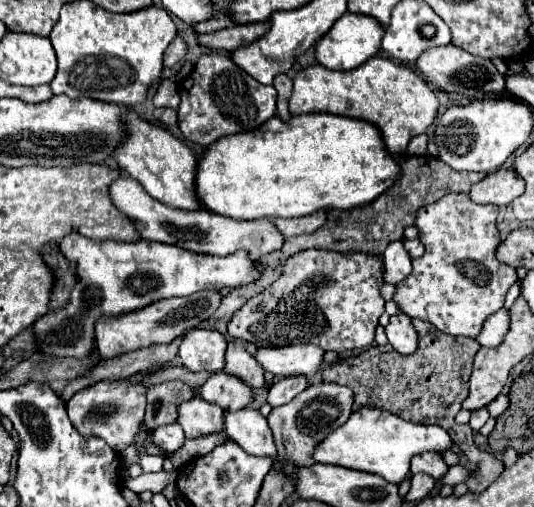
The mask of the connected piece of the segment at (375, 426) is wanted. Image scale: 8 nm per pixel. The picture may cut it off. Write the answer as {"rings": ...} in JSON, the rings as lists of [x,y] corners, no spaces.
{"rings":[[[364,406],[358,412],[352,412],[344,426],[334,430],[318,444],[318,448],[314,450],[314,460],[378,474],[392,484],[400,484],[410,474],[412,456],[426,450],[446,452],[450,446],[452,446],[450,434],[442,426],[406,422],[378,406]]]}

